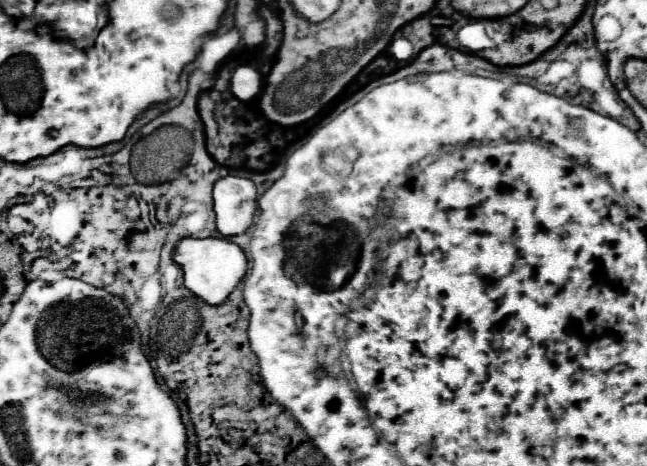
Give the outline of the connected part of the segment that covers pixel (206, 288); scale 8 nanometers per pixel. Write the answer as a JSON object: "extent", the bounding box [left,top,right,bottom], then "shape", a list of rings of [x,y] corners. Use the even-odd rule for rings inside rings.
{"extent":[173,237,248,305],"shape":[[[185,237],[175,245],[173,255],[179,249],[181,249],[183,285],[209,305],[221,305],[247,273],[248,263],[245,253],[241,251],[239,245],[231,243],[229,239],[211,239],[211,237],[209,239],[193,239],[193,237]]]}

